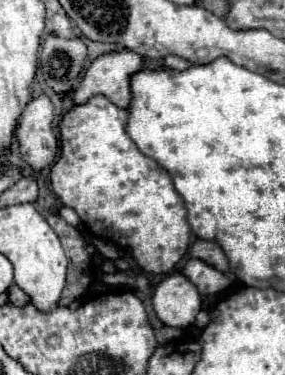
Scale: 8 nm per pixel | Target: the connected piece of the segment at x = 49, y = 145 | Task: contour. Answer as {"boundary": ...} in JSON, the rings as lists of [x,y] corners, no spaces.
{"boundary":[[[40,93],[28,101],[26,109],[18,117],[16,137],[20,141],[20,153],[36,171],[52,165],[58,151],[58,141],[52,133],[52,115],[54,107],[50,99]]]}

